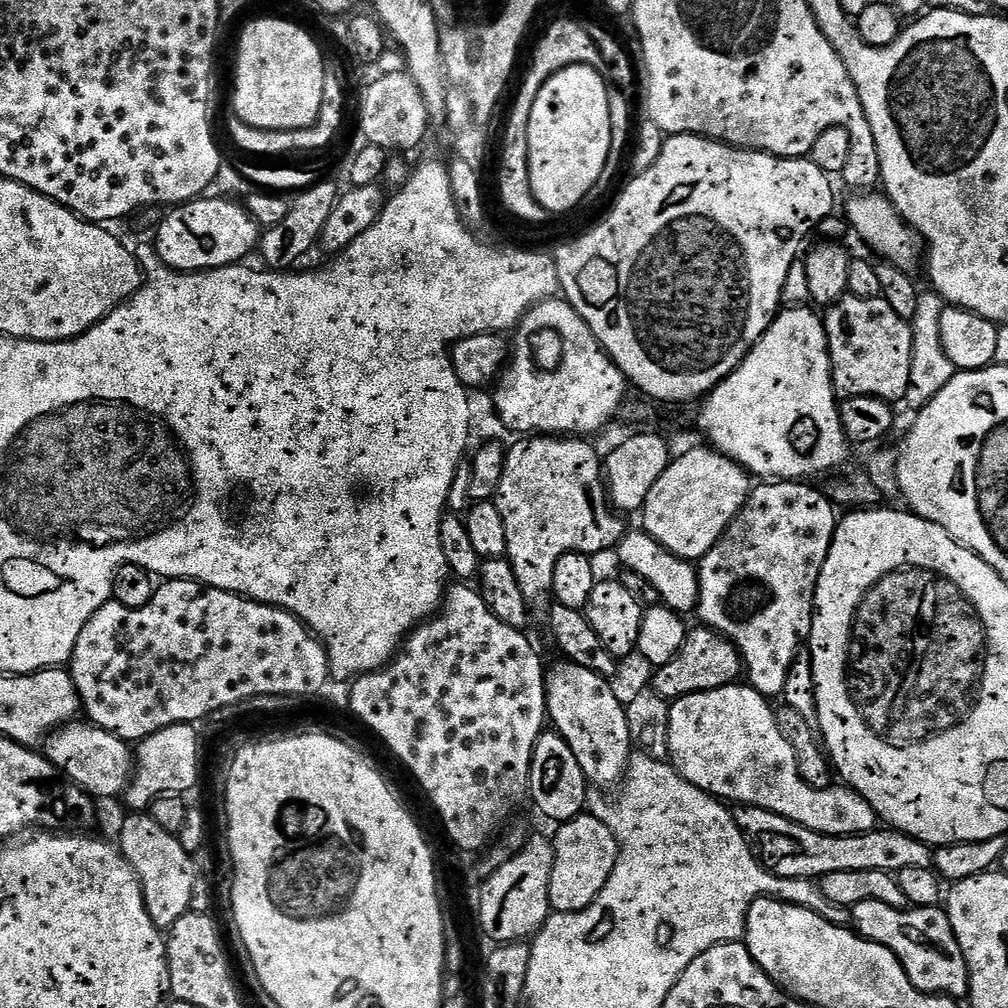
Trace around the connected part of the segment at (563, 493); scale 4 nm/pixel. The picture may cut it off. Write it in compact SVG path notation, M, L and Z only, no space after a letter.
M536 434L517 440L520 441L513 448L507 449L502 482L498 482L494 503L498 506L498 514L502 514L502 523L506 525L506 559L510 566L514 566L522 598L526 598L533 613L543 613L554 600L552 583L558 558L571 552L581 552L590 557L595 557L596 552L611 553L624 537L625 517L617 514L610 503L602 456L587 444L587 439Z

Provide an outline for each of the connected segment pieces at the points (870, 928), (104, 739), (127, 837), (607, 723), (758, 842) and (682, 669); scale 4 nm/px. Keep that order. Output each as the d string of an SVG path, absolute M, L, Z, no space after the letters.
M858 902L850 909L850 924L867 940L886 946L902 962L910 982L920 992L933 992L939 996L952 996L963 1001L968 995L968 967L958 946L958 938L948 921L943 907L918 908L905 906L895 908L886 902Z
M73 722L52 732L42 746L43 755L61 774L97 801L103 802L127 789L134 771L134 752L129 741L102 730L91 722Z
M132 812L121 822L118 847L140 879L146 910L154 926L161 930L171 930L178 918L192 911L198 875L196 864L192 861L195 860L193 853L182 846L177 833L162 830L162 826L158 826L158 822L154 822L154 818L144 812Z
M571 662L556 664L547 669L546 691L548 693L547 719L551 727L560 733L565 742L574 750L574 758L578 758L578 766L582 766L582 774L589 785L596 790L615 789L623 781L629 760L634 755L634 743L627 721L627 710L622 702L614 696L612 682L609 677L594 674L594 670L586 670L586 666L578 666Z
M752 804L737 807L734 815L736 825L742 830L744 837L748 839L748 845L752 847L757 860L768 871L782 878L816 880L826 874L838 874L838 870L878 870L895 874L910 866L932 868L934 864L933 849L929 845L923 844L918 838L906 835L902 830L883 830L884 832L873 830L863 832L861 836L831 836L810 830L798 822L790 822L790 818L782 818L782 814L774 814L765 808L755 808Z
M696 626L689 631L682 650L667 664L655 669L651 689L656 691L666 701L677 700L686 694L698 694L706 690L718 690L728 684L735 684L744 672L744 661L740 652L721 632L713 628Z

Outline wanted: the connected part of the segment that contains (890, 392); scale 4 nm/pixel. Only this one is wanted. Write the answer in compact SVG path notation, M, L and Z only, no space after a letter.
M849 294L831 305L822 319L832 359L832 384L841 397L873 396L889 402L905 399L910 384L912 325L894 314L890 302Z

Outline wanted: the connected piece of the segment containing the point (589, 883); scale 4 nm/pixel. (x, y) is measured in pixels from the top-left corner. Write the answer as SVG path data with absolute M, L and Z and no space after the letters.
M581 814L575 816L573 820L563 821L560 828L552 840L552 849L554 850L554 870L550 874L550 902L552 903L552 912L581 912L586 910L602 894L602 886L610 878L614 866L620 857L620 847L610 830L603 820L591 814Z

